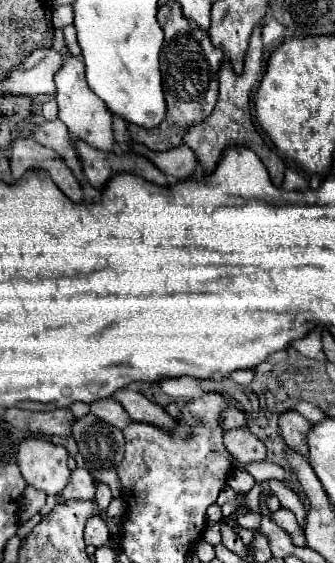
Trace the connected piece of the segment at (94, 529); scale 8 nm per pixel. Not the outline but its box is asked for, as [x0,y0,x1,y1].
[85,515,109,547]

